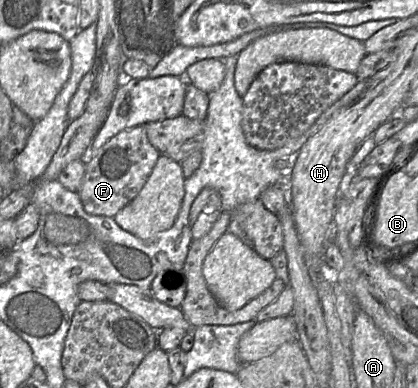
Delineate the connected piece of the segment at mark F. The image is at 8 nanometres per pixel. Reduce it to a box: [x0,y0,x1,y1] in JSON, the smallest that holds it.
[77,125,160,217]

